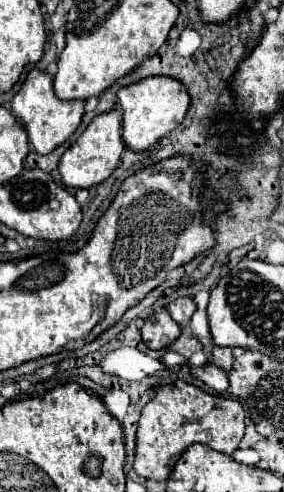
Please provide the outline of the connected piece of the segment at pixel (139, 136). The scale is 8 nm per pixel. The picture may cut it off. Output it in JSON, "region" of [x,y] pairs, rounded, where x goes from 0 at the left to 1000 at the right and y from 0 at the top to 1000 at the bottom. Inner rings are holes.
{"region":[[[521,154],[486,167],[465,167],[415,183],[415,203],[430,215],[430,260],[437,289],[472,309],[507,309],[535,301],[570,276],[599,272],[655,236],[669,215],[669,191],[648,167],[606,154]]]}

